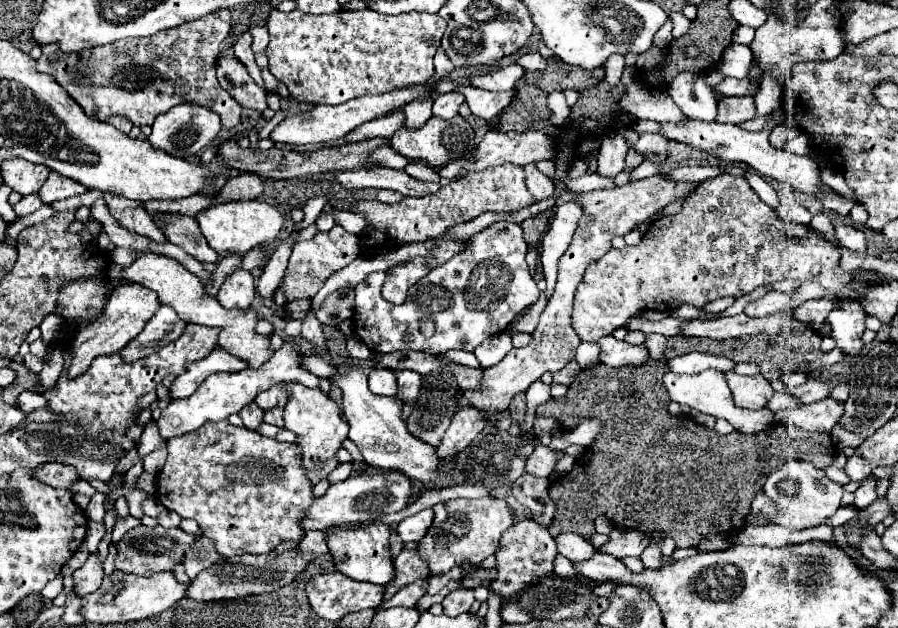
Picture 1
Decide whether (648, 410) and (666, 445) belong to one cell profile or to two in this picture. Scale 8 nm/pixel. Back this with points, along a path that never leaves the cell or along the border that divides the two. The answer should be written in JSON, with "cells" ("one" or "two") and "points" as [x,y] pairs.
{"cells":"one","points":[[656,429]]}

